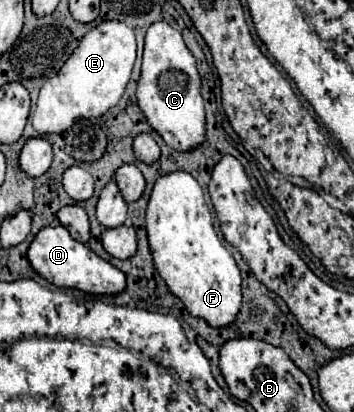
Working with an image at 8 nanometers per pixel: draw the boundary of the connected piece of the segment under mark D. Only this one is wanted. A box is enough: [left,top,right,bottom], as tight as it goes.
[28,226,124,294]

